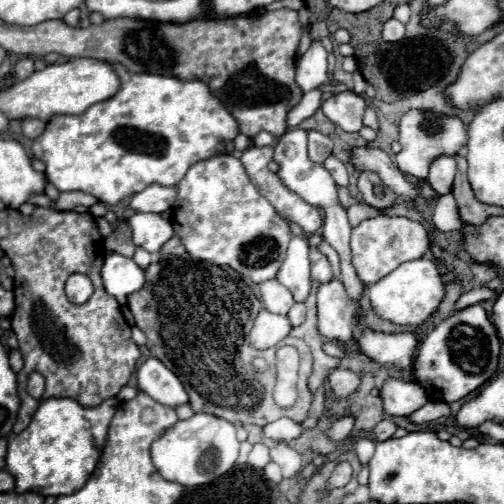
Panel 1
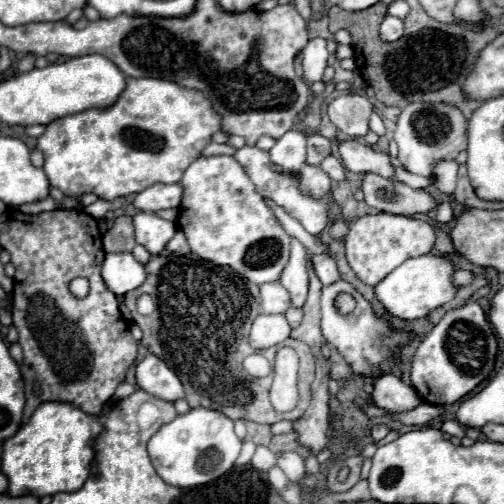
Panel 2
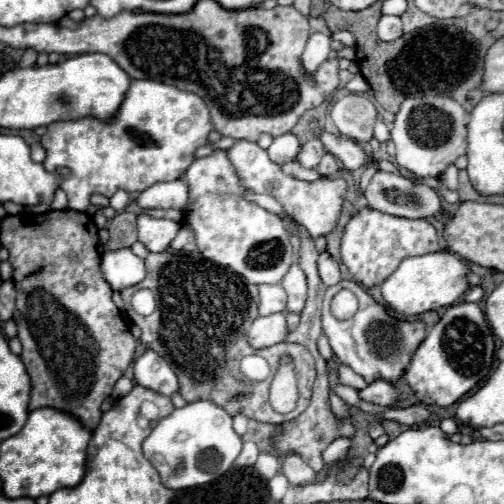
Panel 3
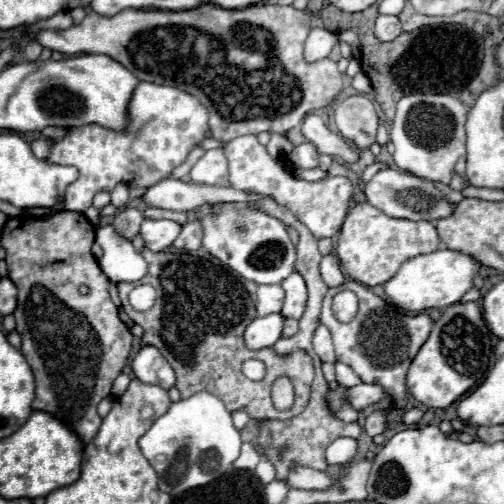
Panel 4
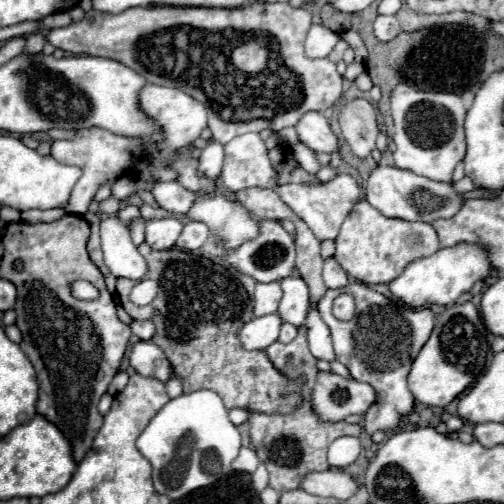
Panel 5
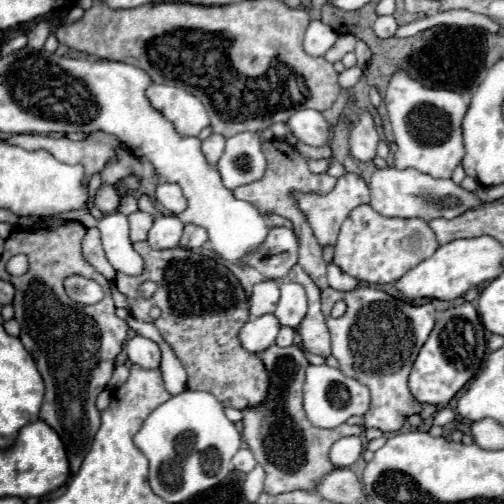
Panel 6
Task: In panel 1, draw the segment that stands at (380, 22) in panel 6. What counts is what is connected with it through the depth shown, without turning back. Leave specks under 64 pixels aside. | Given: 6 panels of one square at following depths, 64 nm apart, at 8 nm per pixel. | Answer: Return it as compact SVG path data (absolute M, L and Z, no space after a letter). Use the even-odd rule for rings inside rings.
M390 18L384 24L384 28L382 28L382 38L386 42L398 42L398 40L402 40L404 38L404 24L398 22L396 18Z

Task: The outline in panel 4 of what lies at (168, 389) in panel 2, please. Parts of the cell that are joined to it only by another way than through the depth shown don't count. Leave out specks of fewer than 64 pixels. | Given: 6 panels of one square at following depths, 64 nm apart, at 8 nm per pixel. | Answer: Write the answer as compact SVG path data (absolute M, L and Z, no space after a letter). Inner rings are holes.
M142 346L138 350L138 354L132 358L132 370L136 378L148 384L158 384L166 390L176 384L172 366L168 364L168 360L164 360L162 352L154 346Z

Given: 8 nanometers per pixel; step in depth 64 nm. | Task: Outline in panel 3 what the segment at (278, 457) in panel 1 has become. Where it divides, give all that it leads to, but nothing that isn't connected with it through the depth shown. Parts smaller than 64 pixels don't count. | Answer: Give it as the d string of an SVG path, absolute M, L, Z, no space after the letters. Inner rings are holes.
M296 454L286 456L286 458L282 460L282 472L284 472L284 476L288 478L288 482L294 484L294 486L312 484L312 482L316 482L316 476L318 476L304 460L300 460L300 456L296 456Z

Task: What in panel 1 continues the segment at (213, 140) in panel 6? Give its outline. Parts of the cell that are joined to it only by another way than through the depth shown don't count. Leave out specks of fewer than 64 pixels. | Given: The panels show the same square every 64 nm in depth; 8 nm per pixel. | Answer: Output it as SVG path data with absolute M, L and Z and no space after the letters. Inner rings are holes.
M218 154L190 166L178 182L178 200L170 220L174 234L180 236L194 260L230 266L254 284L276 278L292 238L286 220L258 192L240 160L232 154Z

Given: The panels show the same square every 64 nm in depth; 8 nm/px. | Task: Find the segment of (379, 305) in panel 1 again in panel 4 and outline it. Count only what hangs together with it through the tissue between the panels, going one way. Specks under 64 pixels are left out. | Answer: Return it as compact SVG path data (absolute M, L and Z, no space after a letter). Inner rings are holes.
M436 250L432 254L416 256L402 264L398 274L384 284L384 290L392 304L404 312L424 312L428 308L446 308L456 304L472 286L480 272L480 262L470 254L458 250Z

